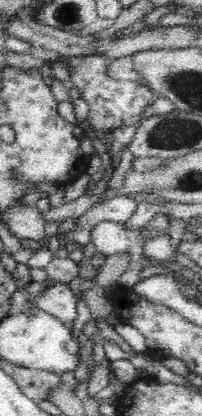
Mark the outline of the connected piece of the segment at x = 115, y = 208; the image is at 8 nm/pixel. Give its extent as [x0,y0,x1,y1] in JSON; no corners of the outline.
[66,195,137,247]

